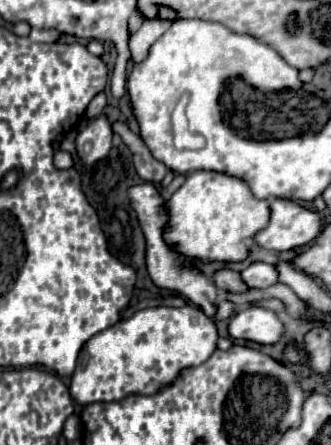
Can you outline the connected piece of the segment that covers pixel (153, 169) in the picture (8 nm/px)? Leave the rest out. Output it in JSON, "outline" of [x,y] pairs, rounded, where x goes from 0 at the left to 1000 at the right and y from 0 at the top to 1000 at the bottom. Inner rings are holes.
{"outline":[[[341,276],[341,294],[360,299],[372,321],[396,335],[402,371],[408,371],[420,398],[444,411],[486,411],[492,398],[505,393],[505,375],[456,348],[456,339],[432,321],[432,312],[420,303],[408,303],[378,276]]]}

